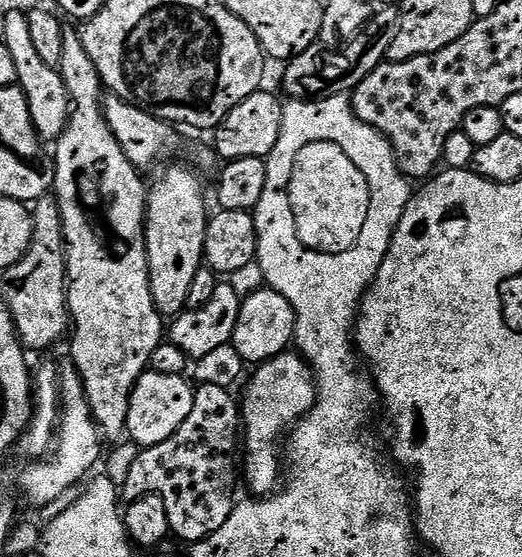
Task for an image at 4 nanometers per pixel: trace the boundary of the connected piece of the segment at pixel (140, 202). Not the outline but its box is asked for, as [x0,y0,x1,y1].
[52,36,164,441]

